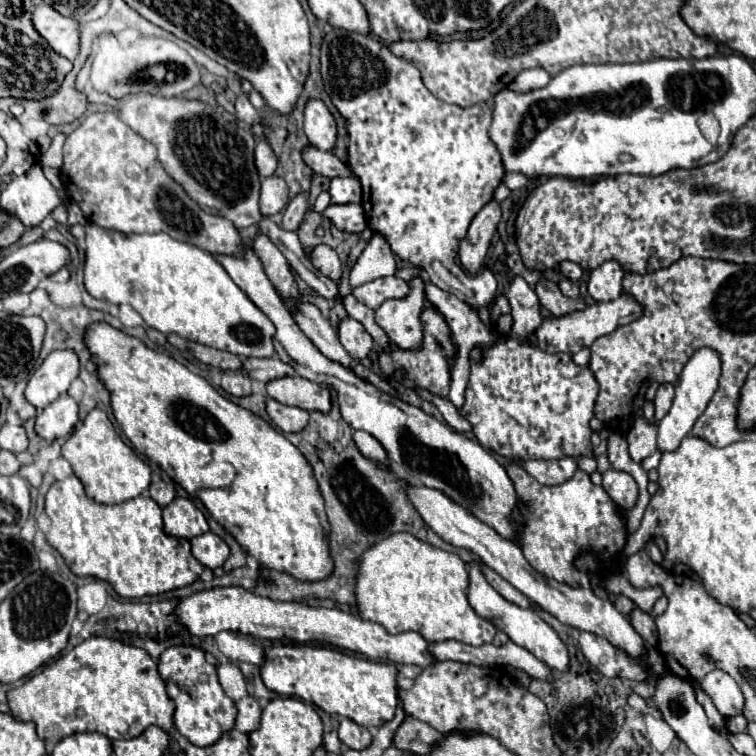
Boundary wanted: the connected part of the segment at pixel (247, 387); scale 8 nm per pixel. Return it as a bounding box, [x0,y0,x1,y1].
[221,374,251,398]

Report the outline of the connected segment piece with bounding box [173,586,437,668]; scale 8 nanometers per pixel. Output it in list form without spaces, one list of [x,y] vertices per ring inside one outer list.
[[[237,586],[195,592],[179,600],[173,614],[177,616],[177,620],[181,620],[181,624],[185,624],[185,628],[193,636],[215,636],[221,630],[253,634],[265,640],[279,640],[287,636],[297,642],[309,642],[309,640],[327,642],[337,648],[361,652],[369,656],[369,660],[413,664],[421,668],[437,664],[437,660],[429,656],[429,642],[419,632],[389,634],[381,624],[341,612],[339,608],[329,610],[329,608],[311,608],[299,602],[275,602],[275,600],[251,594],[245,588],[237,588]]]

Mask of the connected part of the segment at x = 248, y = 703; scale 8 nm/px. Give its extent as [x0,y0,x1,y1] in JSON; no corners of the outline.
[235,696,261,732]

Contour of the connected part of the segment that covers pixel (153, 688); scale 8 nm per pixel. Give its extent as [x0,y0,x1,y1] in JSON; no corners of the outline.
[7,636,173,752]

